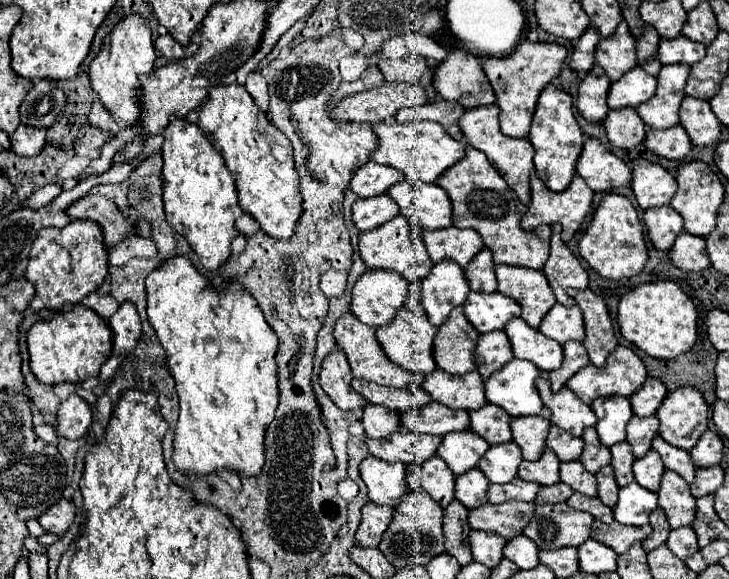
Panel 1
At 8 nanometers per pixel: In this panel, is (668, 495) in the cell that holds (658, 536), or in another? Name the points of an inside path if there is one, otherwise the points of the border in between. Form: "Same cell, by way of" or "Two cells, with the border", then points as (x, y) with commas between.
Two cells, with the border (658, 507), (665, 513), (665, 516), (667, 517), (667, 522), (669, 523), (669, 526), (672, 529)

